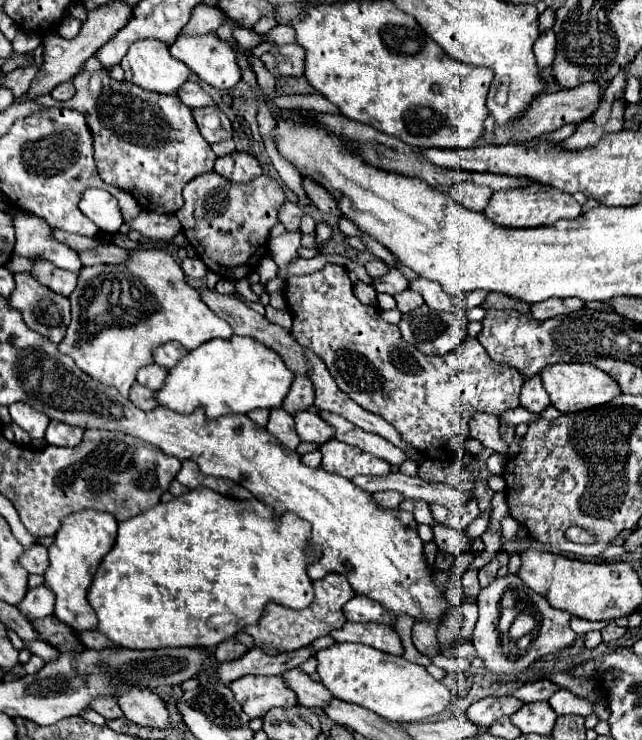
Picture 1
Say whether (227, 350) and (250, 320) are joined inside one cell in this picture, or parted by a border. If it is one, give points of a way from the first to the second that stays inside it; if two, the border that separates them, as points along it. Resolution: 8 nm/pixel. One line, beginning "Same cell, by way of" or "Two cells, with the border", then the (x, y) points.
Two cells, with the border (233, 335), (248, 336), (257, 342), (263, 343), (269, 350), (275, 351), (284, 360), (285, 366), (295, 374)

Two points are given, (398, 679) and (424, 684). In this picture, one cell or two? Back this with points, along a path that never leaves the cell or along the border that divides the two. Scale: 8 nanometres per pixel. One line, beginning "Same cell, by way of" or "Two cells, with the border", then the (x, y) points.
Same cell, by way of (410, 695)

